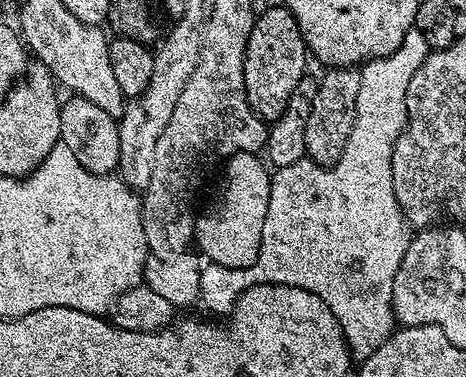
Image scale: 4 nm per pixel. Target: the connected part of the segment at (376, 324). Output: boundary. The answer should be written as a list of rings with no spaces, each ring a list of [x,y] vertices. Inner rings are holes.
[[[412,28],[407,38],[403,38],[399,50],[378,60],[370,60],[360,69],[357,117],[341,157],[328,166],[306,158],[272,173],[265,233],[257,261],[250,268],[224,268],[206,263],[201,270],[201,304],[205,303],[213,312],[229,314],[237,303],[237,297],[242,296],[252,284],[286,284],[307,290],[327,302],[331,314],[335,314],[341,323],[345,341],[354,357],[364,358],[375,354],[375,350],[379,350],[379,346],[389,340],[395,331],[392,310],[395,272],[411,239],[411,229],[405,223],[405,215],[401,213],[395,198],[391,158],[395,142],[405,130],[407,86],[430,51],[423,34],[418,28]]]

